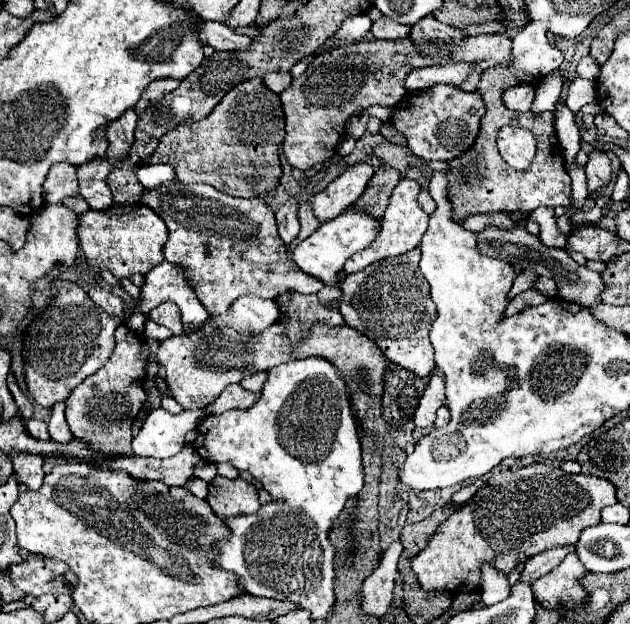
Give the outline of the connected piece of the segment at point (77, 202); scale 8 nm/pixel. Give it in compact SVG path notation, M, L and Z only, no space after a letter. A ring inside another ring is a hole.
M77 195L77 197L71 197L69 201L63 201L63 205L65 207L69 207L71 211L75 211L75 213L85 213L85 211L89 211L89 205L85 205L85 199L81 197L81 195Z

